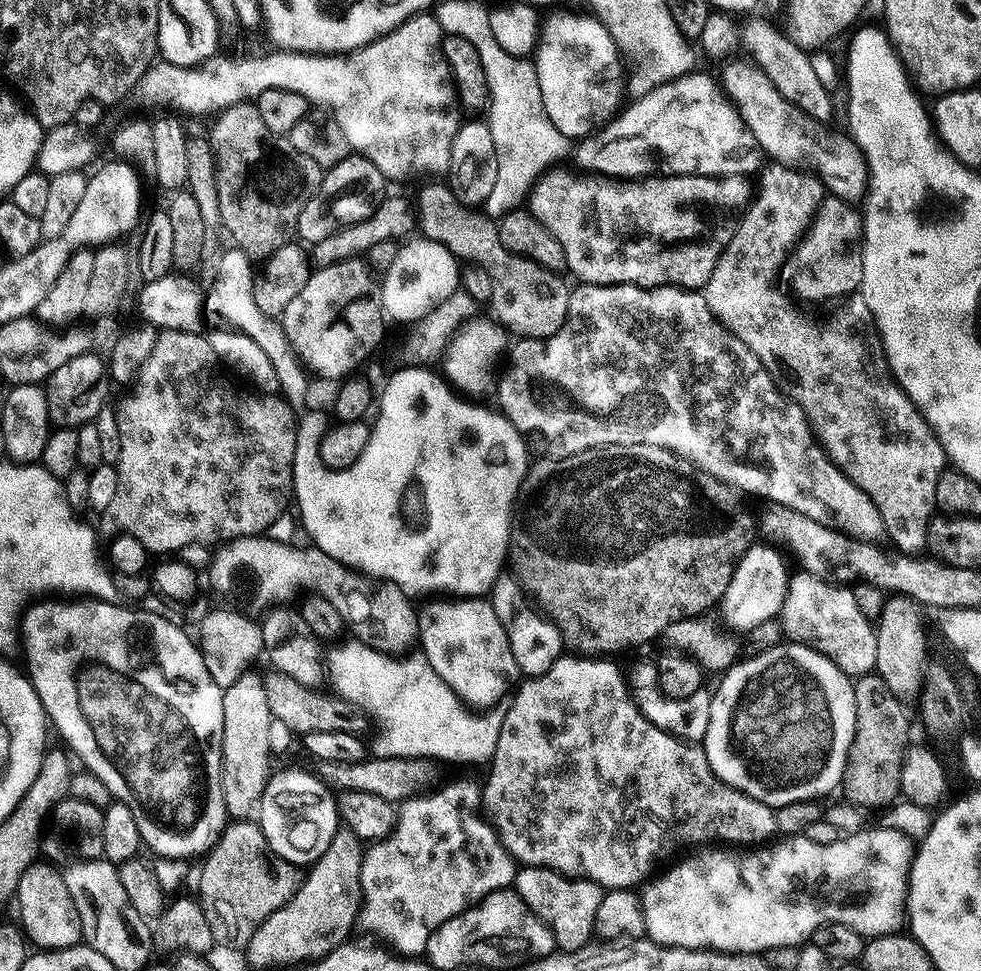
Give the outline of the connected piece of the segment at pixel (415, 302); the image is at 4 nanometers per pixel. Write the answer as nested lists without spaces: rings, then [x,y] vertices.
[[[412,238],[400,244],[398,258],[394,258],[390,270],[383,273],[380,293],[385,309],[416,308],[419,304],[427,302],[428,295],[431,292],[450,294],[446,292],[457,291],[460,288],[462,268],[456,259],[456,255],[437,240],[416,239]]]

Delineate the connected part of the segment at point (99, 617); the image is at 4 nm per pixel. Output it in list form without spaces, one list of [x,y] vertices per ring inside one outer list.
[[[50,598],[38,603],[35,603],[32,607],[27,609],[22,622],[22,640],[28,643],[28,668],[26,667],[27,675],[30,677],[34,690],[38,694],[38,698],[42,702],[44,707],[44,713],[49,718],[51,727],[60,731],[60,736],[69,744],[71,755],[77,756],[81,762],[81,765],[87,771],[92,772],[95,777],[99,779],[109,790],[109,794],[113,801],[130,806],[130,811],[134,813],[134,822],[138,822],[138,834],[142,841],[143,847],[148,848],[153,852],[153,857],[164,857],[166,859],[178,859],[185,860],[187,862],[193,860],[195,856],[197,858],[203,857],[205,854],[212,851],[215,848],[216,843],[219,842],[220,836],[224,832],[225,828],[230,823],[230,817],[226,810],[226,798],[222,798],[222,778],[220,777],[220,771],[222,770],[222,698],[224,697],[224,689],[220,688],[217,682],[210,676],[208,670],[206,670],[206,664],[203,662],[203,654],[200,652],[199,647],[179,628],[176,624],[171,624],[164,616],[159,616],[156,612],[135,612],[135,607],[125,606],[123,603],[117,602],[115,604],[108,604],[104,600],[97,600],[95,598]]]

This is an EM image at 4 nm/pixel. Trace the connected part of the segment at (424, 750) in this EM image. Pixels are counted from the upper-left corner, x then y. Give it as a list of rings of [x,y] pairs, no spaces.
[[[359,642],[351,643],[341,643],[336,646],[341,648],[329,651],[326,666],[336,682],[335,691],[345,701],[357,704],[376,723],[377,757],[446,760],[450,764],[487,765],[491,761],[498,750],[502,722],[506,722],[507,703],[481,712],[471,710],[434,674],[423,655],[397,658]]]

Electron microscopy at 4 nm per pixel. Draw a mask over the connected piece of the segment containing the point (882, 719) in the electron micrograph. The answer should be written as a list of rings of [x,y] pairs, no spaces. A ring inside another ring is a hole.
[[[875,674],[861,676],[852,685],[854,690],[854,706],[856,707],[856,729],[854,742],[848,751],[848,761],[842,781],[842,793],[852,804],[860,808],[884,808],[892,804],[900,796],[900,779],[902,778],[902,762],[908,753],[908,716],[904,713],[905,701],[898,699],[894,690],[882,682],[882,678]]]

